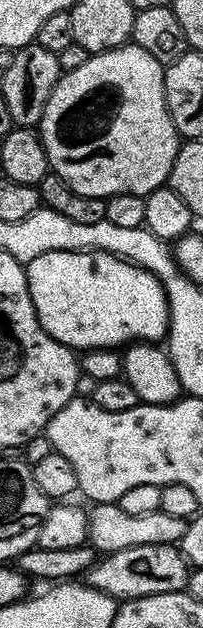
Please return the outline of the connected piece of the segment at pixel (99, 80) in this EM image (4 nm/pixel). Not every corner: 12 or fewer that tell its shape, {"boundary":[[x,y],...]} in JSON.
{"boundary":[[133,44],[65,71],[40,123],[80,196],[167,185],[163,63]]}

